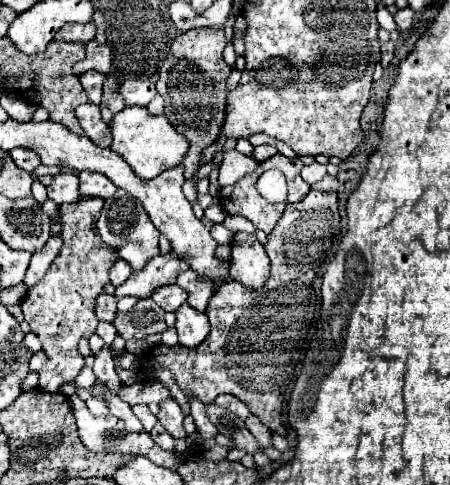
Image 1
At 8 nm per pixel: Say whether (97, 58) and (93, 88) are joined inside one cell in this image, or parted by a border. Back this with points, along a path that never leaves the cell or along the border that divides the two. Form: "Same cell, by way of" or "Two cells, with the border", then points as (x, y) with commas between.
Two cells, with the border (79, 77), (82, 74), (85, 74), (89, 71), (96, 71), (100, 72), (100, 74), (107, 75)

